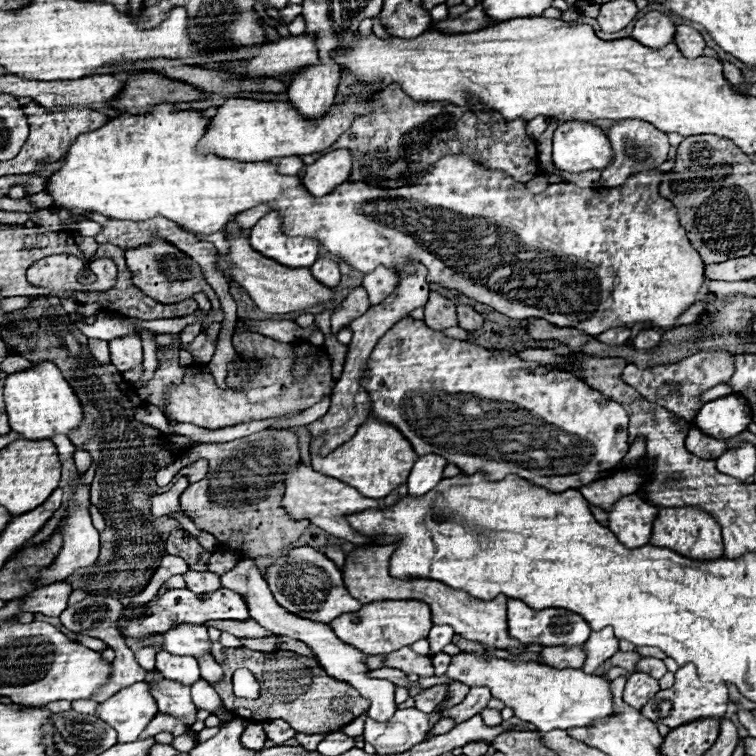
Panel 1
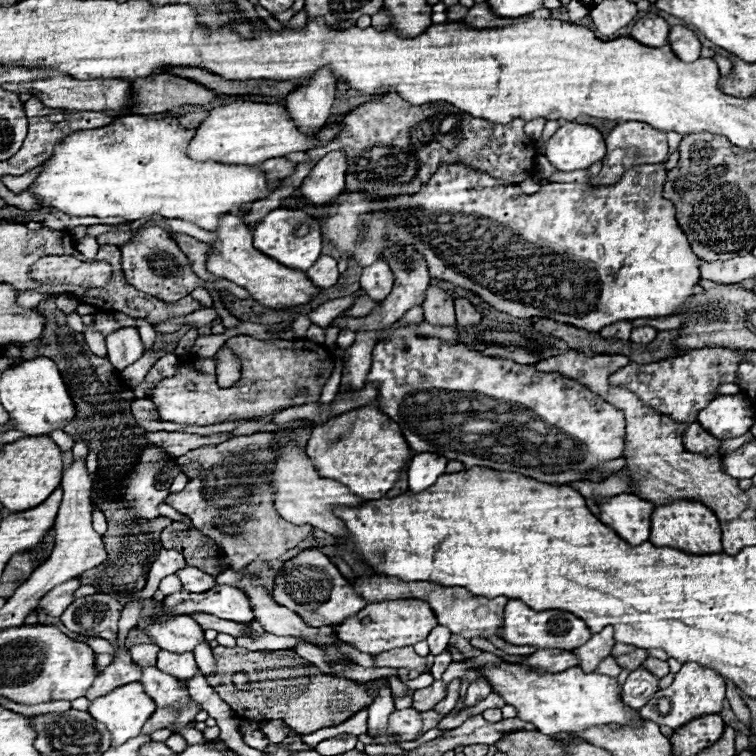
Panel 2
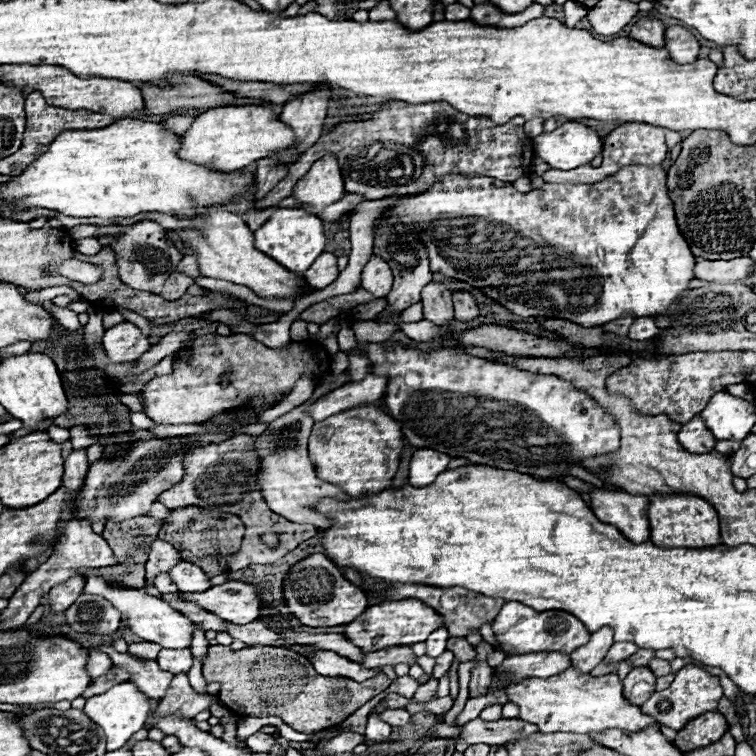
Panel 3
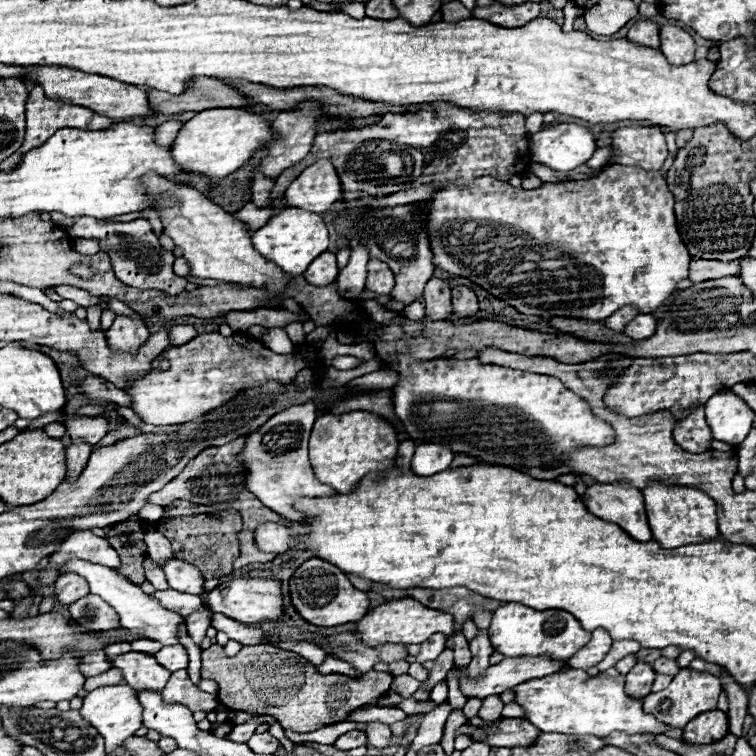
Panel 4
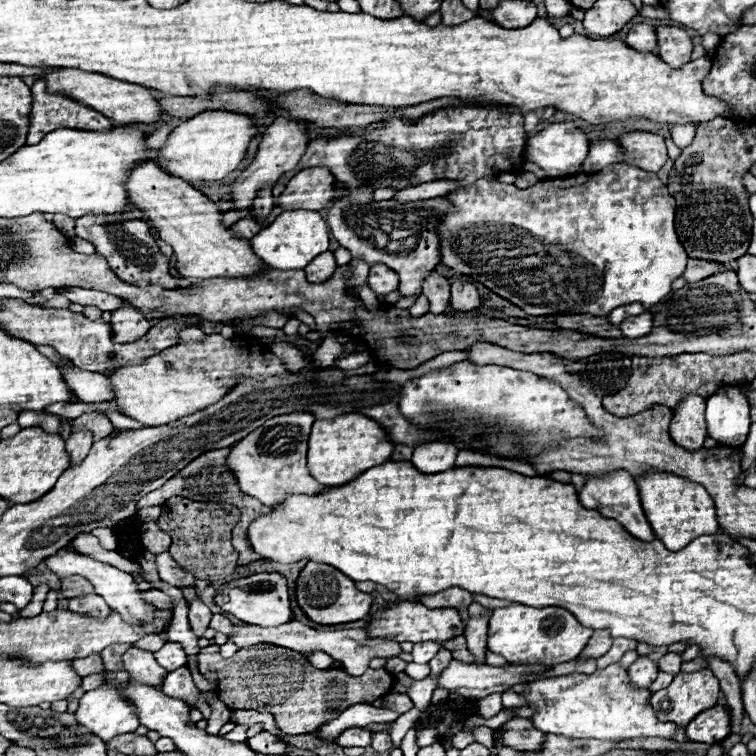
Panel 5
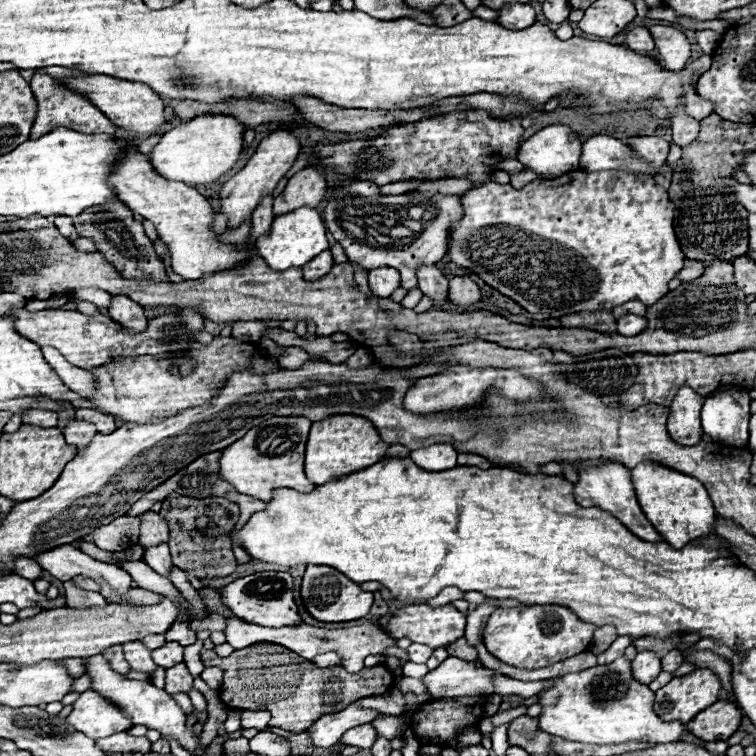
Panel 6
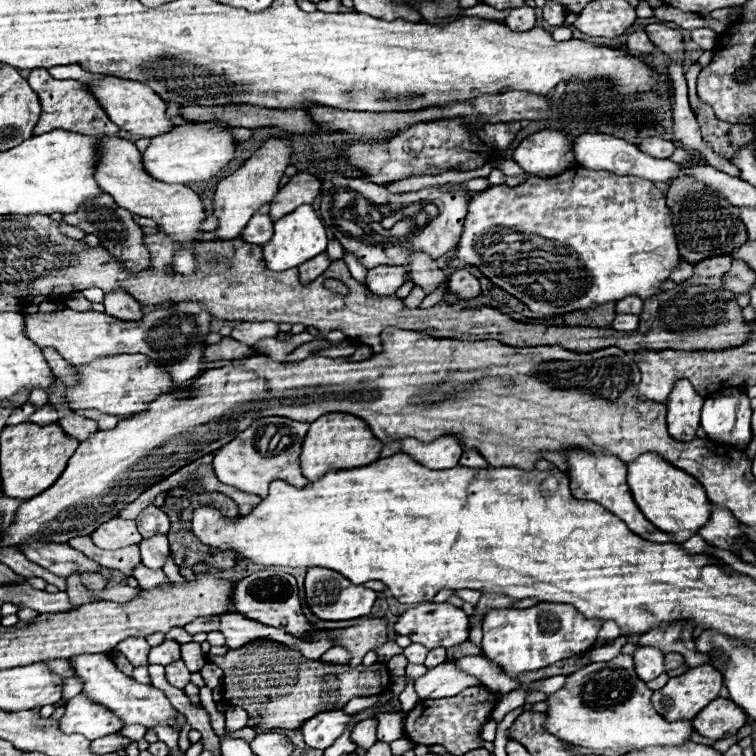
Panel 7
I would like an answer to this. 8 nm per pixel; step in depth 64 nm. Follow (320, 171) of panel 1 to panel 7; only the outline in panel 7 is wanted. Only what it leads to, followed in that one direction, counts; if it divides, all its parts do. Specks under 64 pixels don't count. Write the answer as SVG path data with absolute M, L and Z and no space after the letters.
M296 174L292 182L288 182L276 198L270 202L270 218L272 222L280 220L282 216L294 212L302 204L312 204L314 198L320 194L320 180L312 174Z

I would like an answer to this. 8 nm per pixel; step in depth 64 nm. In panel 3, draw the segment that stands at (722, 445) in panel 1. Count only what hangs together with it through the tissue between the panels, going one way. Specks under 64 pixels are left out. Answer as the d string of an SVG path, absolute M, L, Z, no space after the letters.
M694 416L688 424L682 426L682 430L678 432L678 442L684 446L684 450L694 452L694 454L706 454L710 450L714 450L716 438L712 436L712 432L706 428L702 416Z

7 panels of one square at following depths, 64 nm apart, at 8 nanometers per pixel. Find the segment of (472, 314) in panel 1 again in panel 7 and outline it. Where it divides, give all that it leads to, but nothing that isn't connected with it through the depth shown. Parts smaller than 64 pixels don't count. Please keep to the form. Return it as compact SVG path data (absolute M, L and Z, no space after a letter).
M460 268L450 276L448 290L454 292L458 298L470 300L470 298L476 298L480 294L480 280L476 276L472 276L468 270Z

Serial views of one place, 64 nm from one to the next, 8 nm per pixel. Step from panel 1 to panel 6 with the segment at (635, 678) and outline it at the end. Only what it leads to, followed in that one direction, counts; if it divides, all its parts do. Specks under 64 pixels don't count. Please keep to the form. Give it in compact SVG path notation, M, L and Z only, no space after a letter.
M642 650L632 660L632 674L642 684L652 682L660 672L662 672L662 662L652 650Z

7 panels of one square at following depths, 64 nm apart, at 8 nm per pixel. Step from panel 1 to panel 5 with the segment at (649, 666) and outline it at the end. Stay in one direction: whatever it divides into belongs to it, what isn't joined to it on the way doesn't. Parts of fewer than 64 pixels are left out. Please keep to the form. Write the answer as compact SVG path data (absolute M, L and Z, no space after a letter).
M672 652L658 660L658 668L662 672L668 672L668 674L678 674L680 672L680 664L682 664L682 656L680 654L672 654Z

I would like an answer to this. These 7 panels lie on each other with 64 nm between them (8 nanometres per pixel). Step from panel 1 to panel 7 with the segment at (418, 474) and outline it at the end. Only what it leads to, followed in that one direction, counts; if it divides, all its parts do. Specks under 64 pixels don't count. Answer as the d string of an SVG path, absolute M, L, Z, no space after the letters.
M448 434L438 438L436 442L420 444L414 438L402 440L402 450L416 458L416 462L434 468L434 470L444 470L444 468L454 468L462 456L462 442Z

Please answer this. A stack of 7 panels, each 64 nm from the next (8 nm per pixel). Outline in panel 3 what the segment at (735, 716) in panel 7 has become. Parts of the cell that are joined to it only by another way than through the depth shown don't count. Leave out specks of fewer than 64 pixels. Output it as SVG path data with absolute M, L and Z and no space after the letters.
M708 712L700 718L694 718L678 732L674 744L680 752L690 752L696 748L704 748L720 740L728 732L728 722L720 712Z

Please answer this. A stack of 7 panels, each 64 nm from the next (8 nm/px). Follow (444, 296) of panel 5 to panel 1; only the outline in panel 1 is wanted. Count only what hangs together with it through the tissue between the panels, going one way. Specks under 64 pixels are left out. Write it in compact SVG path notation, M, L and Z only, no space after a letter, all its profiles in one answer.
M430 292L424 308L426 308L424 322L426 322L428 328L444 330L444 328L450 328L450 326L458 326L454 302L444 298L440 292Z

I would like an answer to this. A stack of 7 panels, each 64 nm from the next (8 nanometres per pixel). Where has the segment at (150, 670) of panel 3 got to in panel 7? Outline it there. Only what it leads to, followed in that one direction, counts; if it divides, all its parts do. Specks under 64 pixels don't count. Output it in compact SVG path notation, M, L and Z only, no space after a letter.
M128 638L120 644L116 644L116 648L130 660L132 666L140 666L140 664L148 664L148 642L146 638Z

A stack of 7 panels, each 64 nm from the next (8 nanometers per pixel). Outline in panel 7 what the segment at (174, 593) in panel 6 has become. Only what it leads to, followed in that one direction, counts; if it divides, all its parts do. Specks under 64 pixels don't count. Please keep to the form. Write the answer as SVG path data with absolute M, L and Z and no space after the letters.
M140 564L132 576L138 580L140 588L152 588L152 586L158 586L160 582L168 580L162 570L152 570L152 568L146 568L144 564Z

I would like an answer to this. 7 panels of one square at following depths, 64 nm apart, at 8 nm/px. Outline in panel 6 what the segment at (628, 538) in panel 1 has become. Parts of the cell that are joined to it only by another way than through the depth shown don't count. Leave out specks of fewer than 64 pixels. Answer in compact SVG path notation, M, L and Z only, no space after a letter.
M604 462L598 466L578 466L578 482L574 484L574 498L580 506L600 506L616 516L632 534L648 542L662 542L664 538L654 530L654 526L646 520L644 512L638 506L634 486L630 480L630 470L618 462Z

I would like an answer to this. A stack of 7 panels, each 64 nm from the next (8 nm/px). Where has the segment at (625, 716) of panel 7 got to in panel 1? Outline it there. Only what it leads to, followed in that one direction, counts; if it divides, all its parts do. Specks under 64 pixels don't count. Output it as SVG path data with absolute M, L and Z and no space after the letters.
M460 652L452 656L446 676L468 686L488 686L494 698L514 708L514 714L520 720L534 724L538 732L582 728L614 714L610 680L586 674L584 670L548 670L548 666L540 666L538 662L510 662L496 656L484 658Z

